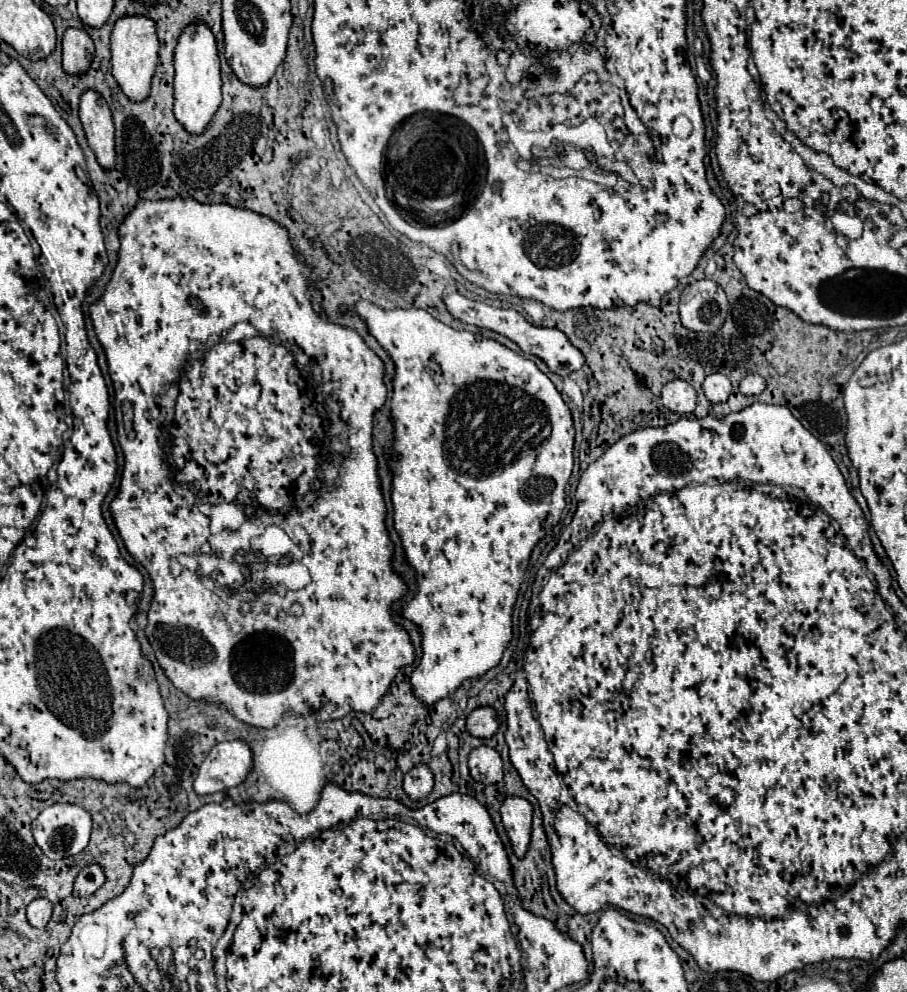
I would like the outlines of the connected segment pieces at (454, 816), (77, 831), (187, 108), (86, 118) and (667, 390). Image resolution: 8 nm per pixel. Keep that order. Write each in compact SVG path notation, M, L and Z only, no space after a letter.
M467 794L441 796L435 802L429 802L427 806L415 810L413 818L435 834L449 834L449 836L457 838L461 842L461 846L467 850L467 854L481 866L483 872L491 872L493 878L503 878L505 886L515 886L509 856L495 830L495 824L491 820L487 808L481 806L473 796L467 796Z
M53 804L33 822L33 836L47 858L61 860L89 844L91 824L91 814L83 806Z
M201 20L189 24L175 48L175 118L191 134L203 132L207 120L217 112L221 104L221 62L217 52L217 40L211 28Z
M85 90L79 102L79 118L85 128L87 142L103 168L115 164L115 138L113 138L113 118L103 96L95 90Z
M671 380L663 386L661 400L669 410L673 410L677 414L691 414L695 410L697 392L685 380Z

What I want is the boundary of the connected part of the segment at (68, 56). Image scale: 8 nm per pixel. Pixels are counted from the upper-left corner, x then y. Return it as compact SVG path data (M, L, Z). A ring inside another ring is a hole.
M67 28L63 34L63 70L85 72L93 60L93 40L83 28Z

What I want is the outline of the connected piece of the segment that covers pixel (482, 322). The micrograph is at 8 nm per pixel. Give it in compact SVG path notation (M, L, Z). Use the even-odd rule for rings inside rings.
M457 292L449 294L449 296L445 298L445 304L447 304L449 312L451 312L457 320L461 320L461 322L465 322L465 324L479 326L479 328L489 328L489 330L493 330L493 332L497 332L497 334L507 336L509 340L517 342L523 352L541 358L541 360L549 366L549 370L555 372L555 374L559 374L559 376L569 376L571 372L579 370L579 368L585 364L583 352L569 342L569 338L565 336L565 332L561 332L561 330L557 330L557 328L535 326L535 324L527 322L527 320L523 318L523 314L519 314L519 312L513 310L513 308L493 308L493 306L489 306L489 304L485 304L485 302L469 300L469 298L465 298L465 296L457 294Z

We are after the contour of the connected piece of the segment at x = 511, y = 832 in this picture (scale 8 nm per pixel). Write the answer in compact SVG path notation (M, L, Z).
M507 796L503 806L501 806L501 820L507 830L507 836L511 838L513 852L517 856L523 856L529 838L531 838L531 816L533 816L533 806L521 798L521 796Z

